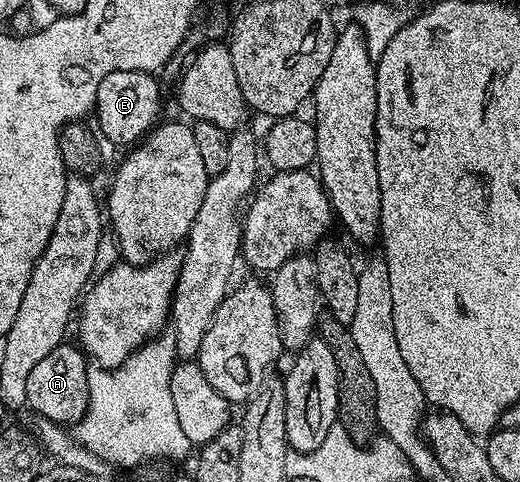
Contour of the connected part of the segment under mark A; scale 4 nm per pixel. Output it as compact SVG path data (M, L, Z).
M63 344L52 348L52 352L48 352L48 356L44 356L44 360L40 360L40 364L28 372L26 406L34 409L33 413L37 417L70 428L85 416L89 403L88 359L77 345Z

